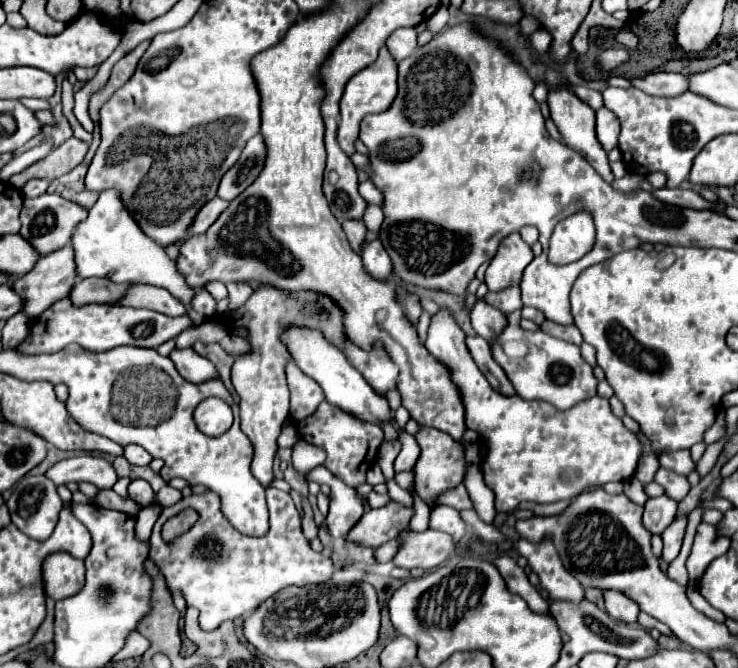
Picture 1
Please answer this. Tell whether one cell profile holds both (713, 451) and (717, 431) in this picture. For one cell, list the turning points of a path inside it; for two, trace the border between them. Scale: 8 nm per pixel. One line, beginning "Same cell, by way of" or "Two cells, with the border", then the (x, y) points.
Two cells, with the border (707, 446), (713, 444), (714, 442), (717, 442), (718, 440), (725, 439)

